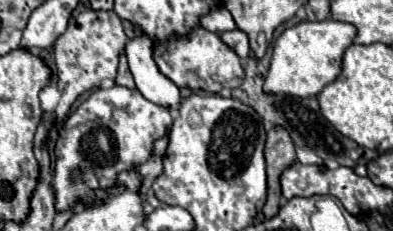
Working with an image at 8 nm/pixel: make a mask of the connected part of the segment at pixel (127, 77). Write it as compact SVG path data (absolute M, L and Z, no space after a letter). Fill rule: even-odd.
M125 54L119 56L119 72L117 72L115 84L119 84L119 86L127 86L127 88L133 88L133 76L129 74L129 64L125 62Z

